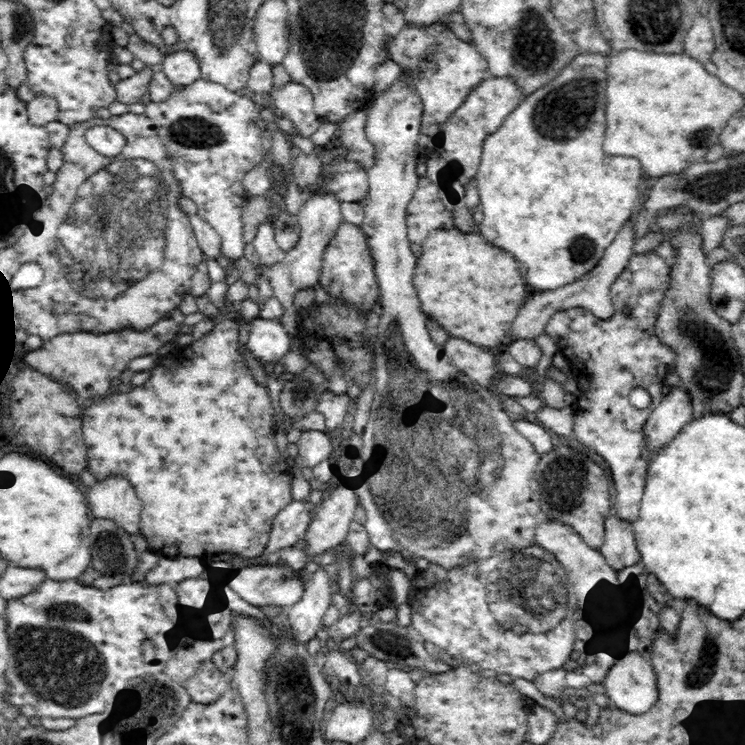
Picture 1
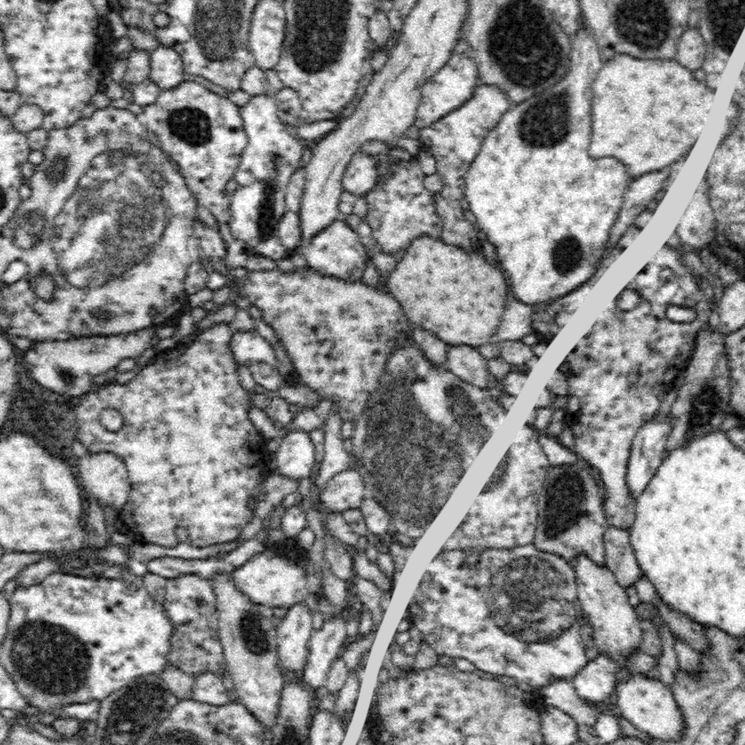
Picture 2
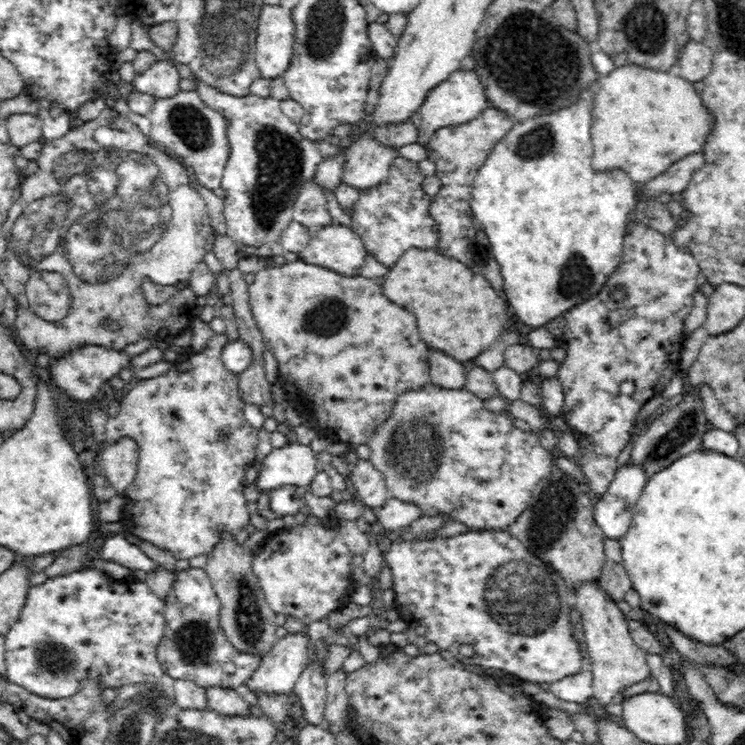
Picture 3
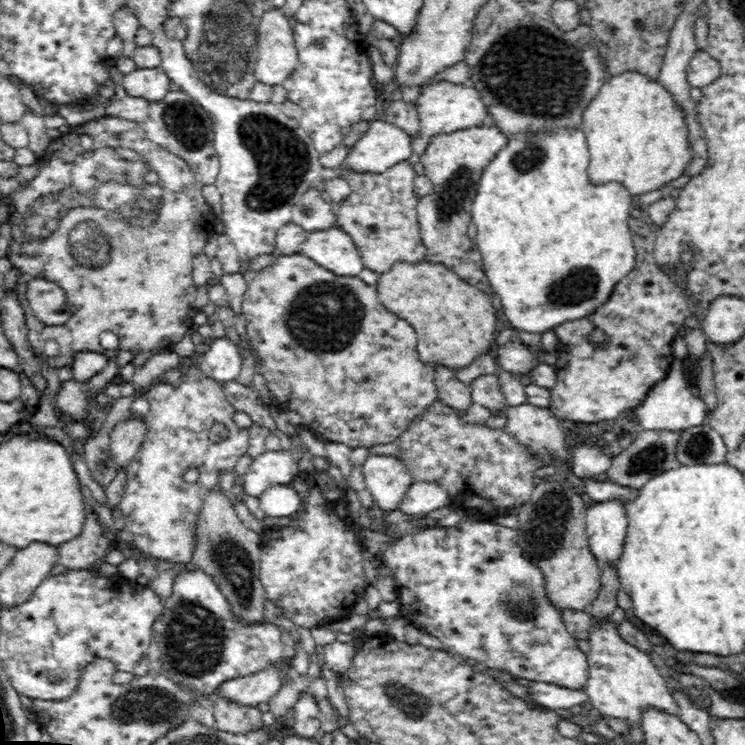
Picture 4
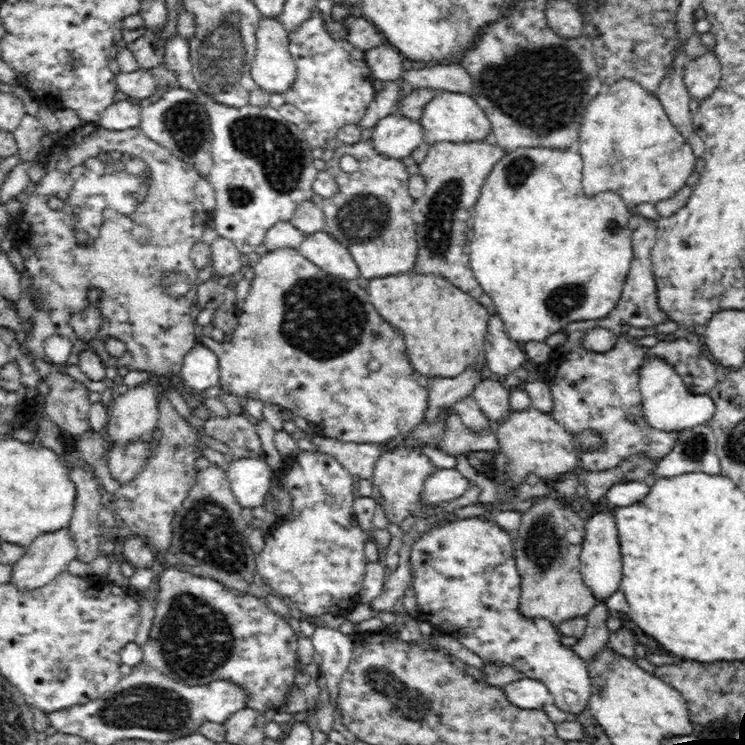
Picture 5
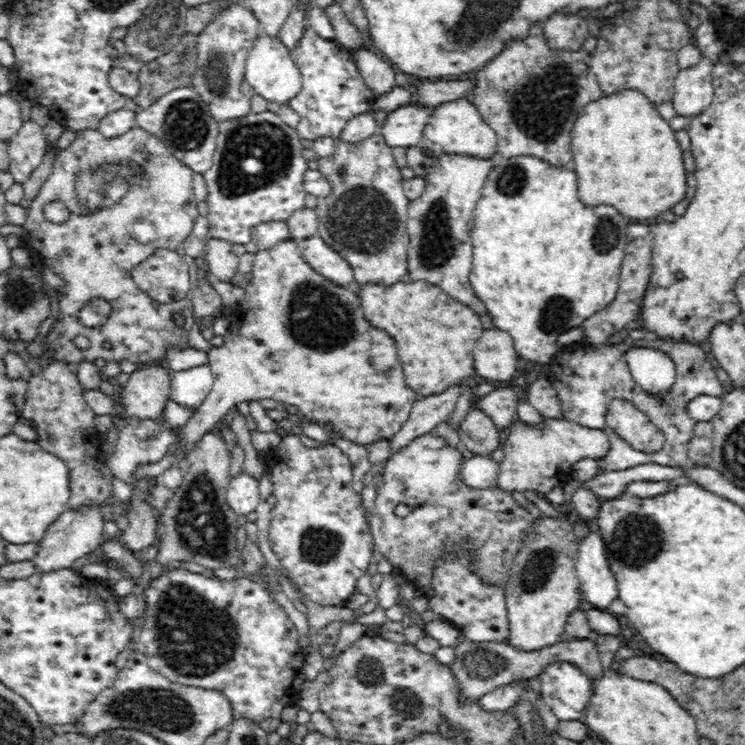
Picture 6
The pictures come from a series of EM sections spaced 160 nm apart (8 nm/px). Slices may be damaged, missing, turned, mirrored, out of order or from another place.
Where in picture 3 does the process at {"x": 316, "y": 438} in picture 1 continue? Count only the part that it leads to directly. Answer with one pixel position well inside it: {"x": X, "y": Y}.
{"x": 295, "y": 464}

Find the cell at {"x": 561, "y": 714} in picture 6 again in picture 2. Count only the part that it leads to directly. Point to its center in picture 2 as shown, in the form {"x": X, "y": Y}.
{"x": 517, "y": 613}

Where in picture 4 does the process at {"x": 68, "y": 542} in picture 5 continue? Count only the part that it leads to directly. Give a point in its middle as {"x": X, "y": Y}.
{"x": 15, "y": 583}

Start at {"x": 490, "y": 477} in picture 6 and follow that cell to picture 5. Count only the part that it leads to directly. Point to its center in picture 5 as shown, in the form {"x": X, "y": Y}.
{"x": 447, "y": 484}

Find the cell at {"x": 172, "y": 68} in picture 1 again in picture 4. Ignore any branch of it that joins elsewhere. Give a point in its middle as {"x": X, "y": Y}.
{"x": 153, "y": 84}

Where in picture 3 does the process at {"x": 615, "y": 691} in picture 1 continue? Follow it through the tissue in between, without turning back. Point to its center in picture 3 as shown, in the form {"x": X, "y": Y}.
{"x": 655, "y": 718}

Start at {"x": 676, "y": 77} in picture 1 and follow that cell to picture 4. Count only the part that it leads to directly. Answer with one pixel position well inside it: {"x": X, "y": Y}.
{"x": 637, "y": 133}

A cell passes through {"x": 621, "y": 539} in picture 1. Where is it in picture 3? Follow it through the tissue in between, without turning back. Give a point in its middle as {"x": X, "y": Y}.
{"x": 614, "y": 579}

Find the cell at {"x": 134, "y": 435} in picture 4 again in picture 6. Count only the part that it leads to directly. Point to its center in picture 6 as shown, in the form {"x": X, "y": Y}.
{"x": 148, "y": 390}

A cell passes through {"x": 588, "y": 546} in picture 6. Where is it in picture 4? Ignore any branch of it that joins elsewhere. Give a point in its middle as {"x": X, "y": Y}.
{"x": 607, "y": 523}

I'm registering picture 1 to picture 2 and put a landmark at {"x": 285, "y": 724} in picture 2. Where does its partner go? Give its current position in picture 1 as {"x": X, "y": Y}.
{"x": 289, "y": 727}

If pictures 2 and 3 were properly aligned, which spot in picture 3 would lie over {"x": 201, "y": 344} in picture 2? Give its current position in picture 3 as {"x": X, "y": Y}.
{"x": 207, "y": 348}

